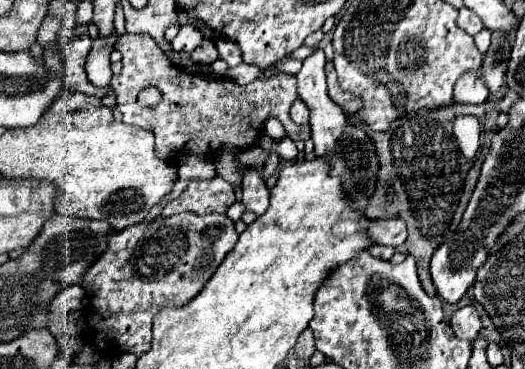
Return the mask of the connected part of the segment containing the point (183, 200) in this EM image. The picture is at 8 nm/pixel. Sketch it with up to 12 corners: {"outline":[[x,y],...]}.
{"outline":[[221,177],[191,181],[163,207],[169,217],[227,213],[233,187]]}

